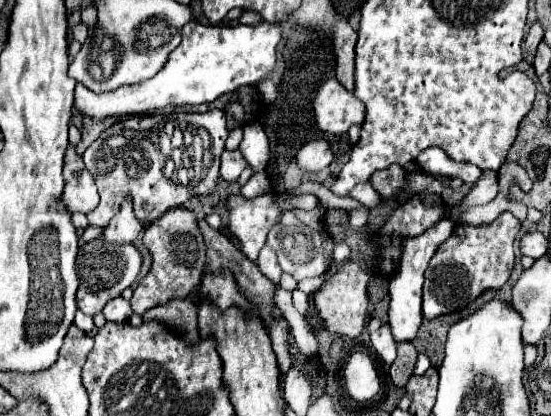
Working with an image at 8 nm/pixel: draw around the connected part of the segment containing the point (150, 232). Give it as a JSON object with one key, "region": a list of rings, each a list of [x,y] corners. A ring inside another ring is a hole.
{"region":[[[173,208],[165,212],[145,230],[143,244],[153,256],[153,266],[149,274],[139,282],[131,298],[131,308],[139,316],[155,306],[167,304],[173,298],[187,298],[195,290],[205,270],[205,242],[197,230],[197,218],[189,210]]]}

